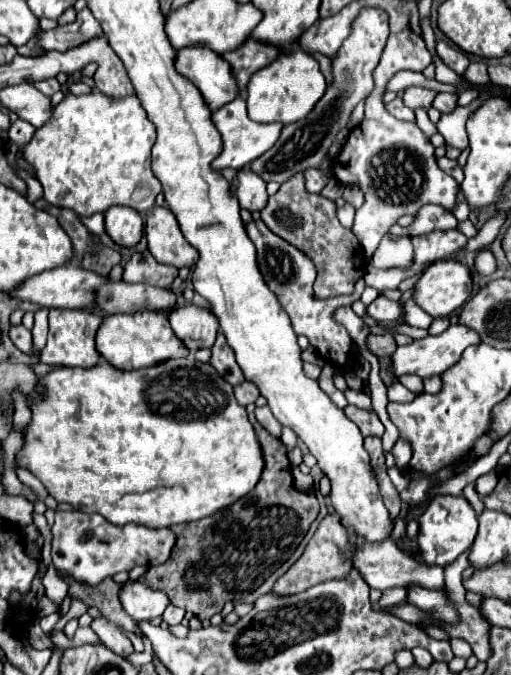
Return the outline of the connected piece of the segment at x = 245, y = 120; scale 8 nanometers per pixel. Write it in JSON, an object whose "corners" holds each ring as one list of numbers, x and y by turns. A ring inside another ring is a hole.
{"corners":[[236,97,232,103,220,107,218,111,214,111,212,113,212,121,214,121,214,125,220,131,222,141,224,141,224,151,214,161,216,169,226,169,226,167,242,169,242,167,246,167,256,157,260,157,268,149,272,149,272,145,278,141,280,131,284,127,280,123,256,123,256,121,252,121,248,117,248,113,246,113,246,101,244,101,244,97]]}

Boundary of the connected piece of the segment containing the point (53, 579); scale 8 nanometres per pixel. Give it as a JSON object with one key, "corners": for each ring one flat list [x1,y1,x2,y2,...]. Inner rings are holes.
{"corners":[[53,563,49,565,42,583,45,588,45,595,61,607,63,592,69,590,69,585,57,576]]}

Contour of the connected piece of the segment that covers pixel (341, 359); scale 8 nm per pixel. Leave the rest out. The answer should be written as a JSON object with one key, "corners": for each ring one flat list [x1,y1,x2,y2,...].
{"corners":[[250,221,246,225,246,233,252,239,252,243,256,245,258,251,258,265,260,271,264,275,266,285,280,297,280,303,284,307,284,311,290,315,292,319,292,327,296,335,306,335,310,339,310,345,316,347,316,351,324,357,330,359,334,365,338,367,346,367,350,369,354,365,354,359,348,355,352,339,348,337,346,327,338,325,336,321,332,321,332,313,334,309,338,309,340,305,352,305,354,301,360,299,362,291,364,291,364,281,360,279,354,287,354,293,350,295,338,295,338,297,328,297,328,299,318,299,312,291,312,261,308,261,308,257,304,257,298,249,292,249,292,245,288,245,288,241,276,237,266,225,264,221]]}

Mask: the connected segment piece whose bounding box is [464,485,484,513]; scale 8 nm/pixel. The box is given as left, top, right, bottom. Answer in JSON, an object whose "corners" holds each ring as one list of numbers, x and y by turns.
{"corners":[[468,485,468,487,464,487,464,497,474,505,474,511,476,513,480,513,480,511,484,511,484,505,482,505,482,499,480,499,480,495,476,493,476,487,474,485]]}

